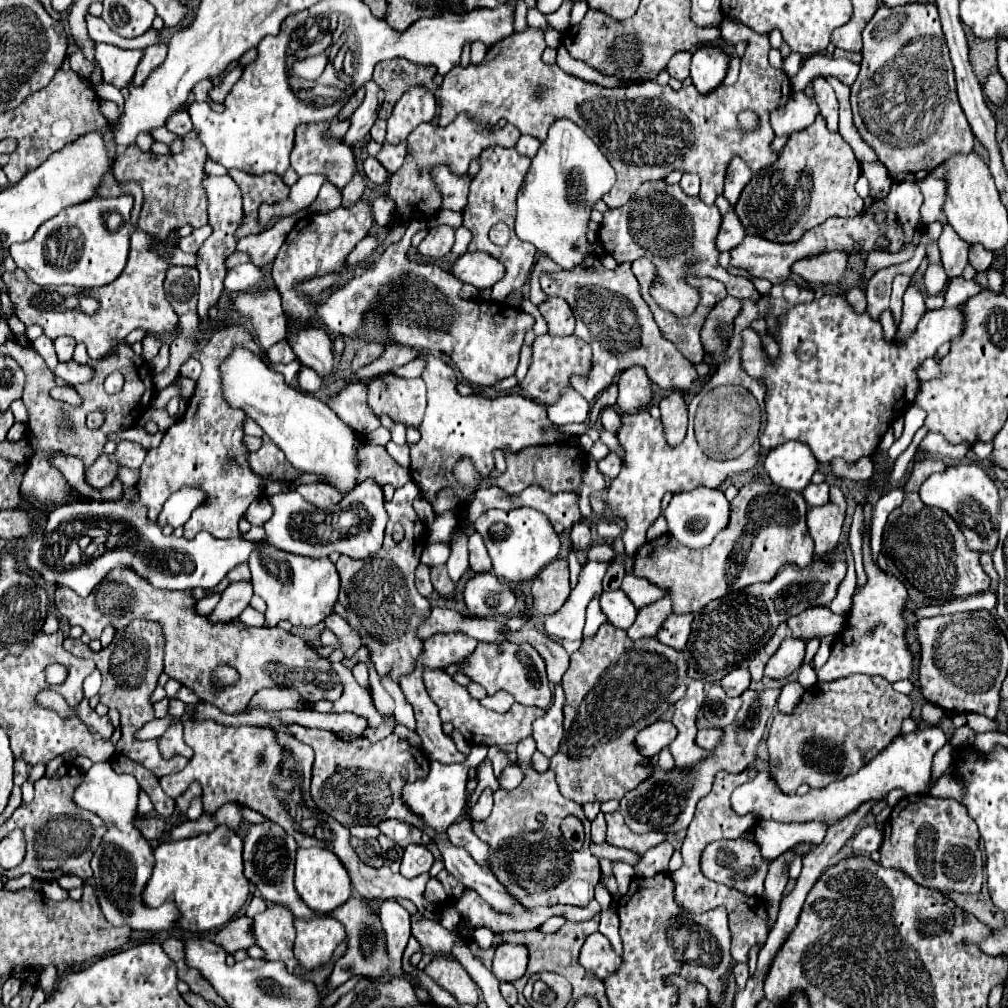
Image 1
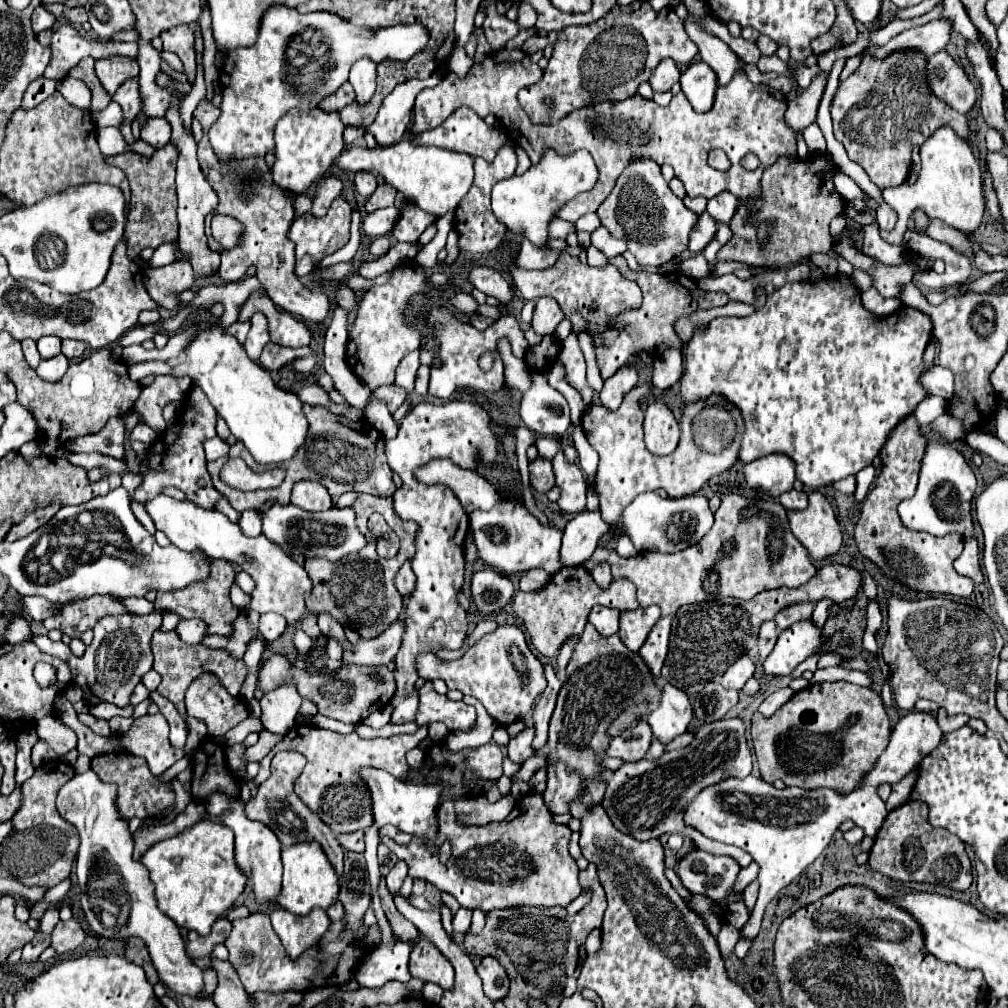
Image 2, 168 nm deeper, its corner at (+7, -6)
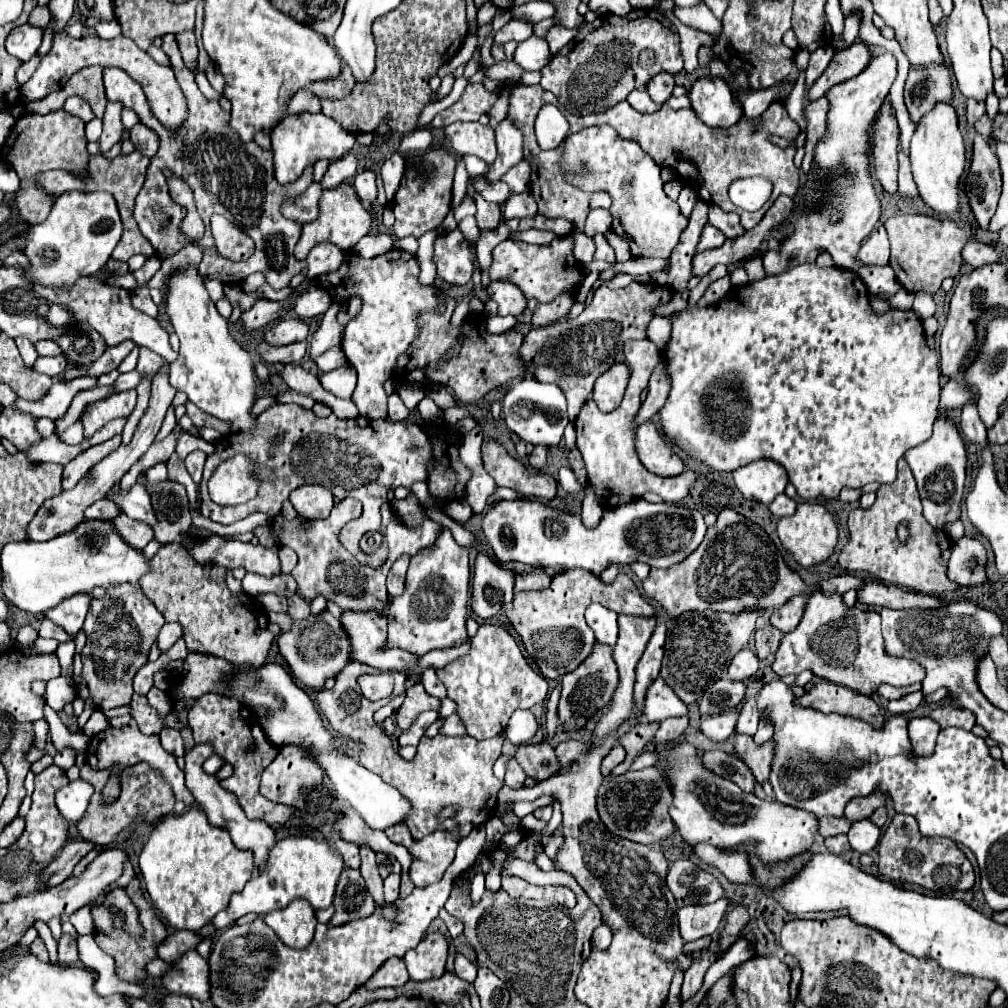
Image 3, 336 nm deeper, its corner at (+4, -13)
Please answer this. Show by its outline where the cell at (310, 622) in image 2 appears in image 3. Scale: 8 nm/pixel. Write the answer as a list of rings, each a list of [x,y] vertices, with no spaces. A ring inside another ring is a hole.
[[[293,594],[289,596],[289,616],[293,620],[307,620],[309,618],[309,602],[305,602],[299,594]]]

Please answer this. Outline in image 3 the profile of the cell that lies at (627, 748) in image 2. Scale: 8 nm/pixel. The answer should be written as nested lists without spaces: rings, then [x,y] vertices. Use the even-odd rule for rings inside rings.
[[[621,744],[613,746],[613,748],[609,750],[609,754],[603,758],[603,764],[601,764],[601,774],[603,774],[603,776],[609,776],[609,772],[611,772],[617,764],[621,764],[621,762],[625,760],[625,756],[627,756],[627,752],[625,752],[625,748],[623,748]]]

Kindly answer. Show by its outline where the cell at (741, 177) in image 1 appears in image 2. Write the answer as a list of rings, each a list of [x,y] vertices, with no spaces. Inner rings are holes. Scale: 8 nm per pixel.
[[[724,191],[720,195],[716,195],[714,199],[708,199],[708,205],[706,205],[706,211],[710,213],[710,217],[714,217],[718,223],[730,223],[732,215],[736,213],[736,207],[738,207],[738,199]]]

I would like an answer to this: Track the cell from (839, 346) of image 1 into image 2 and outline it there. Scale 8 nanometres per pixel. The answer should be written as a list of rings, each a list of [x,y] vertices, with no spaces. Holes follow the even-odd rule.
[[[834,275],[834,277],[824,277],[820,281],[794,281],[786,283],[780,289],[776,289],[772,295],[766,297],[766,305],[758,311],[754,311],[748,317],[716,317],[712,319],[706,327],[698,327],[692,335],[692,339],[684,345],[682,355],[684,355],[684,375],[680,381],[680,399],[686,405],[692,405],[696,401],[706,401],[712,395],[720,395],[726,399],[730,405],[740,409],[740,415],[744,419],[744,435],[740,441],[740,451],[738,457],[742,463],[750,463],[752,459],[758,459],[762,455],[770,455],[772,451],[766,449],[782,449],[780,453],[788,455],[796,463],[796,479],[804,483],[804,487],[818,489],[824,485],[832,485],[834,481],[840,481],[848,475],[856,475],[860,469],[870,465],[874,457],[882,451],[886,445],[886,439],[890,437],[890,431],[908,415],[914,413],[918,403],[922,403],[926,397],[930,397],[928,389],[920,383],[920,375],[927,368],[923,361],[923,355],[932,335],[932,321],[922,313],[912,307],[898,307],[894,313],[886,317],[878,317],[870,311],[864,309],[860,301],[860,291],[854,285],[852,277],[848,275]]]

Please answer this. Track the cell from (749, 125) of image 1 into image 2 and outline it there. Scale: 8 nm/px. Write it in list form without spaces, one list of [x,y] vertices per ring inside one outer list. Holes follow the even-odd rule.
[[[820,71],[820,75],[816,75],[810,83],[808,89],[804,89],[794,101],[788,103],[786,109],[786,123],[796,129],[796,131],[804,131],[814,119],[816,119],[816,111],[826,87],[826,79],[828,73]]]

